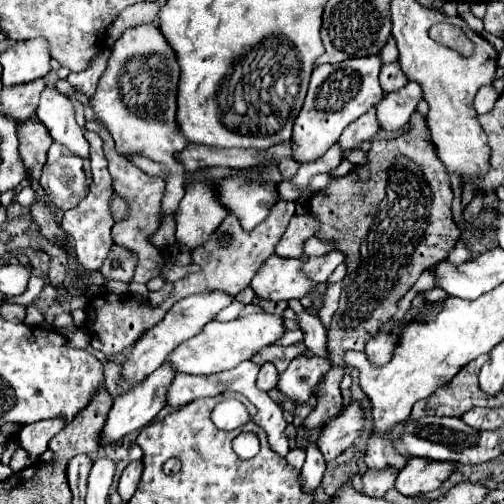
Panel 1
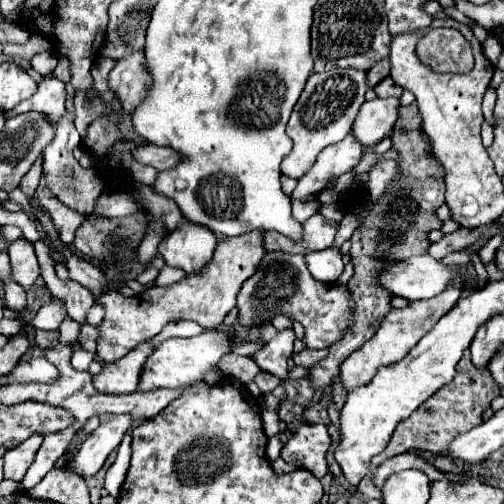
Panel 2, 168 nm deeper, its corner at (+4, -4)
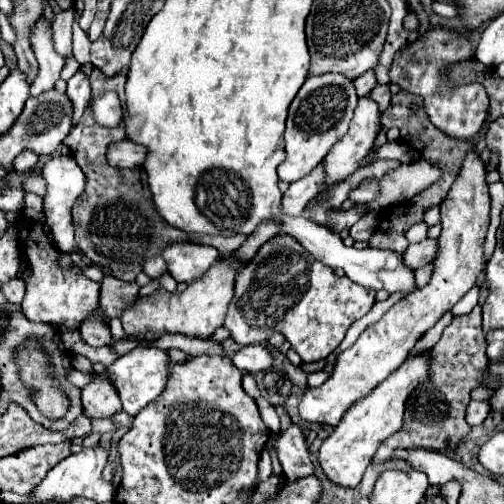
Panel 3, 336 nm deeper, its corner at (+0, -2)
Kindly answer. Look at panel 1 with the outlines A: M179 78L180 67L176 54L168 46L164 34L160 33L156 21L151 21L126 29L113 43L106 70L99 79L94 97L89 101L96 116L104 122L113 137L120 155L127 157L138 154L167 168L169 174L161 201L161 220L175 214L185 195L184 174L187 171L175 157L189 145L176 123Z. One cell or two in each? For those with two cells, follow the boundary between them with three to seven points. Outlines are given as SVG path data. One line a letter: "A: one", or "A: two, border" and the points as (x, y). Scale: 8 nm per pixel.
A: one

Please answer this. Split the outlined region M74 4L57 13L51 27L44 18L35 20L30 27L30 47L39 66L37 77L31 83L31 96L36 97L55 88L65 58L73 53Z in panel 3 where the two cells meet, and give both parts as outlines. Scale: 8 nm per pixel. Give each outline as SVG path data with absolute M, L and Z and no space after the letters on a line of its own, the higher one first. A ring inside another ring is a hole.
M74 2L71 6L62 10L54 17L52 22L54 49L62 57L67 57L73 52L72 48L72 27L74 23Z
M44 18L32 23L29 41L39 66L37 77L30 87L30 95L36 97L55 88L54 85L65 65L65 57L55 51L53 31Z

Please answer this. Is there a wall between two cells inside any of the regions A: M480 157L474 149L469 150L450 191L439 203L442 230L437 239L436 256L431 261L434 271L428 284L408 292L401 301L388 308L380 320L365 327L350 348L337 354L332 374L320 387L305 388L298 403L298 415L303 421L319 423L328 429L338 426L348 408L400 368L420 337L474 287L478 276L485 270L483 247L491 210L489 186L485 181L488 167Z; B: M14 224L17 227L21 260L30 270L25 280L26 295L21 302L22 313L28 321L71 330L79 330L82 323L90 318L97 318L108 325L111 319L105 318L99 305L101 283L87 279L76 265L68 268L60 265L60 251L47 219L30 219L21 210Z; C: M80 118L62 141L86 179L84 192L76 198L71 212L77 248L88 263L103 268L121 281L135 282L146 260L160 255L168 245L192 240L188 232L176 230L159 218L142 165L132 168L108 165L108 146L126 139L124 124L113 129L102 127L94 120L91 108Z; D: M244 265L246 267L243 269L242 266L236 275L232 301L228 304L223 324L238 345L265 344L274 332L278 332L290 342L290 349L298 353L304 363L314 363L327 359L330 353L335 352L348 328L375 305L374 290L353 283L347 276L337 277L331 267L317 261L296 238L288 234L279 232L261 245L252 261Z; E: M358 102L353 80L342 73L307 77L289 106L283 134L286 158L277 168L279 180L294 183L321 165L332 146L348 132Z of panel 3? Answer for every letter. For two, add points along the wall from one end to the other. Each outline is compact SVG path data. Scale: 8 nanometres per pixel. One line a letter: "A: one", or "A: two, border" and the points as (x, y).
A: one
B: one
C: one
D: one
E: one

